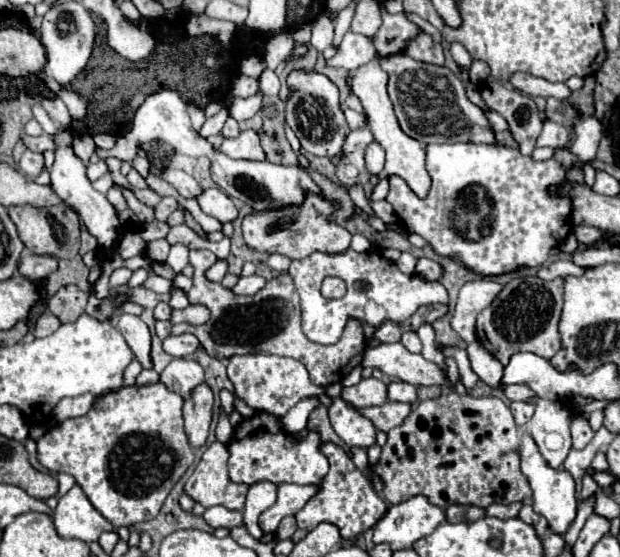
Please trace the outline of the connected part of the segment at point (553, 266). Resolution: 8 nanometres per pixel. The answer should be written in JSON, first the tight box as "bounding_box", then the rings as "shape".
{"bounding_box":[538,261,586,281],"shape":[[[554,261],[554,263],[550,263],[550,265],[544,265],[540,271],[538,271],[538,277],[540,279],[546,279],[546,281],[550,281],[550,279],[556,279],[556,277],[568,277],[568,275],[576,275],[576,277],[580,277],[582,273],[586,273],[586,269],[582,269],[580,265],[574,265],[574,261]]]}

